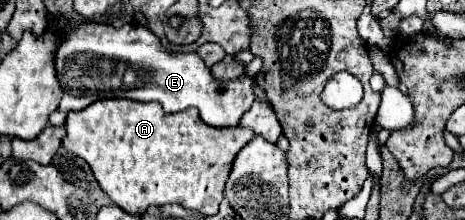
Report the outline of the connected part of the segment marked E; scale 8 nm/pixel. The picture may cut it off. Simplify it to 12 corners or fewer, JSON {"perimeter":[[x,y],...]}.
{"perimeter":[[49,16],[59,110],[103,98],[239,126],[253,80],[217,82],[139,24]]}

